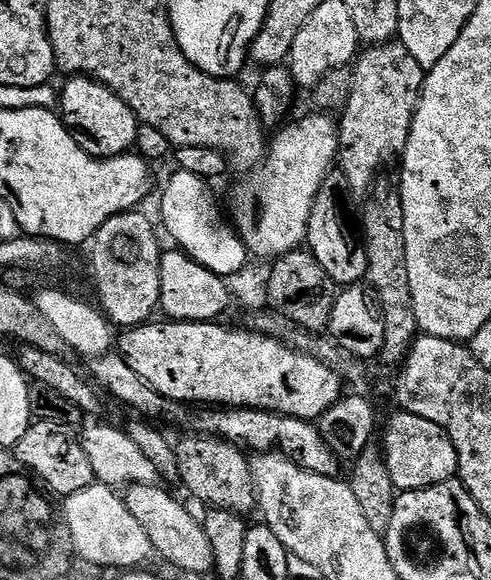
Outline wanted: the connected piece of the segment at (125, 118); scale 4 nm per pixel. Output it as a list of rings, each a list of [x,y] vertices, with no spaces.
[[[74,75],[64,80],[65,88],[59,91],[59,114],[65,128],[79,141],[79,145],[96,159],[114,159],[134,150],[137,142],[138,122],[135,113],[107,85],[86,75]]]

